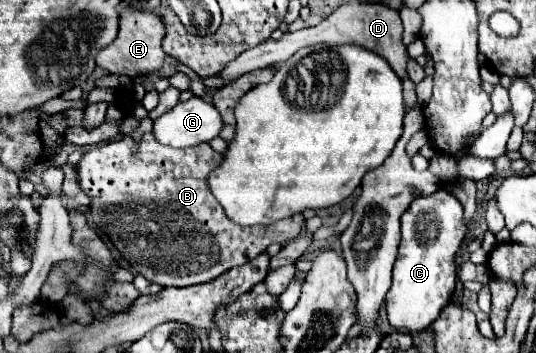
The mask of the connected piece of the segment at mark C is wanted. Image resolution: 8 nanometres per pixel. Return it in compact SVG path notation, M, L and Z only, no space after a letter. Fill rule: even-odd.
M440 187L440 191L434 191L428 197L416 195L416 199L412 199L408 211L402 215L402 241L398 245L398 259L394 263L392 289L386 295L386 313L388 313L388 321L392 327L404 329L406 333L424 331L440 315L442 307L446 307L450 303L450 297L452 297L454 285L456 285L454 257L456 257L464 237L466 237L466 231L468 231L468 223L464 219L462 203L454 197L454 193L451 193L448 188ZM422 213L428 213L432 219L438 221L438 237L420 237L418 221L420 221Z

